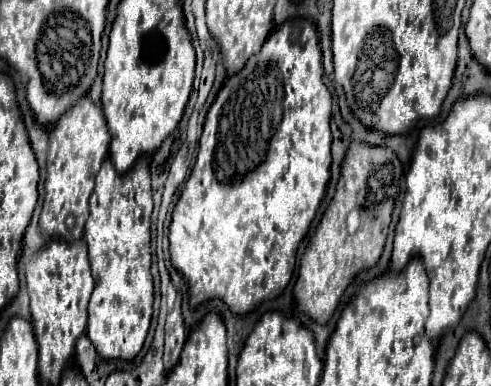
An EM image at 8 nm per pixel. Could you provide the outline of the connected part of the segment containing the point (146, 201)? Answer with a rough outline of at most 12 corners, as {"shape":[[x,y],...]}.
{"shape":[[140,158],[96,174],[88,338],[132,360],[148,334],[152,190]]}

